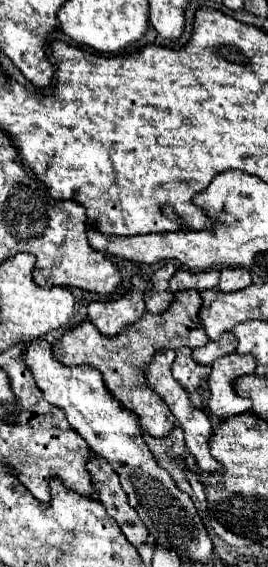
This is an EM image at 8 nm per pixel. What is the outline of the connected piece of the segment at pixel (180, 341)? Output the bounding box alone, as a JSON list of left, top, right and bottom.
[54,290,208,438]

